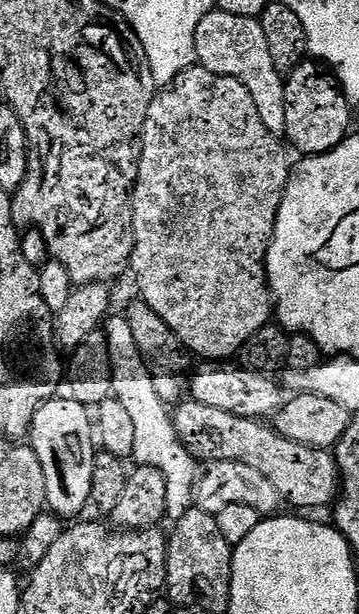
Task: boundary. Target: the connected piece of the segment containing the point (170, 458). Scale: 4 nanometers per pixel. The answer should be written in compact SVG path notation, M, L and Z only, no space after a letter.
M112 316L105 325L111 352L111 391L114 400L119 401L121 407L125 407L129 431L133 435L130 456L135 457L136 466L148 465L164 476L167 480L166 512L172 518L177 518L192 508L197 462L177 439L175 422L168 406L163 405L161 399L157 399L155 377L147 370L150 369L148 362L144 361L137 342L133 340L133 331L129 328L126 316L114 317Z

